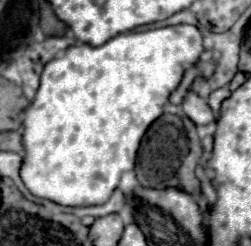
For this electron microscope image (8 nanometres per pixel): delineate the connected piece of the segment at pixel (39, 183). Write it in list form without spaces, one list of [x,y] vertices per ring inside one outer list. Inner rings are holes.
[[[180,24],[144,32],[118,34],[102,46],[74,44],[44,66],[40,88],[30,106],[22,112],[24,158],[20,178],[26,188],[38,196],[62,206],[104,204],[120,182],[120,176],[132,170],[136,150],[152,120],[162,114],[170,92],[180,84],[184,64],[196,62],[204,52],[202,34],[196,26]]]

